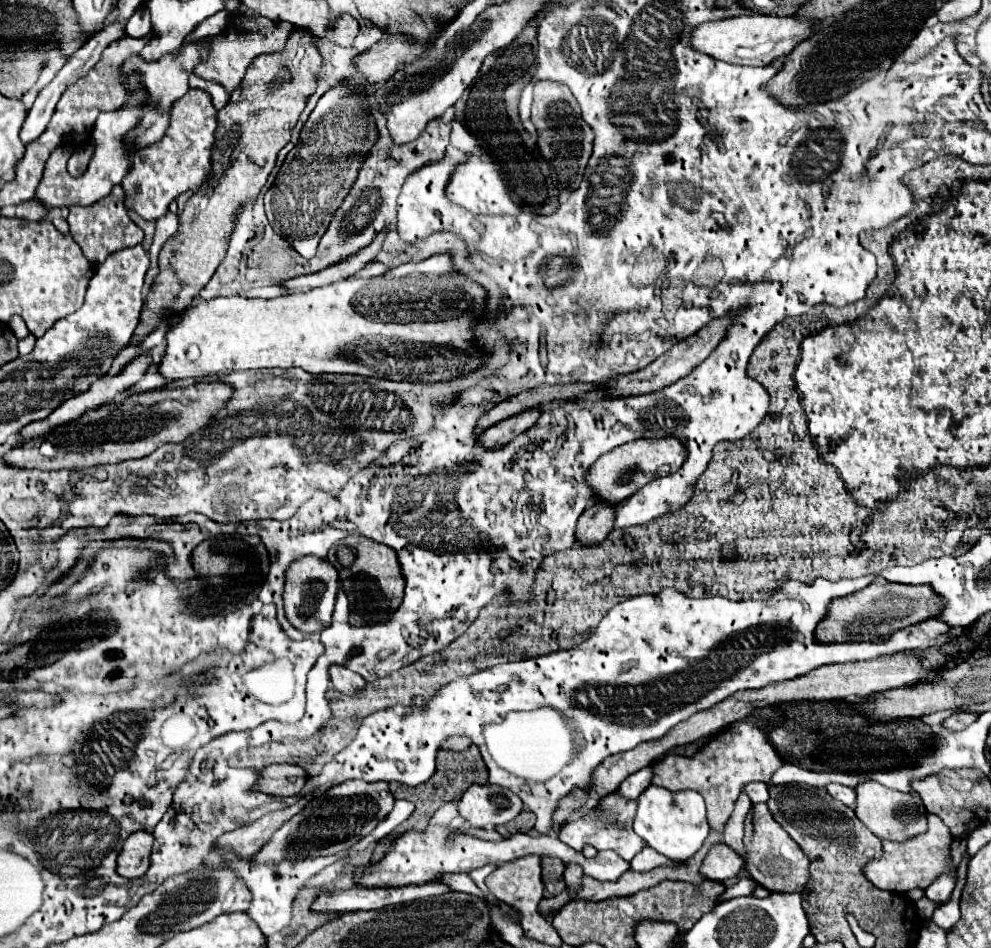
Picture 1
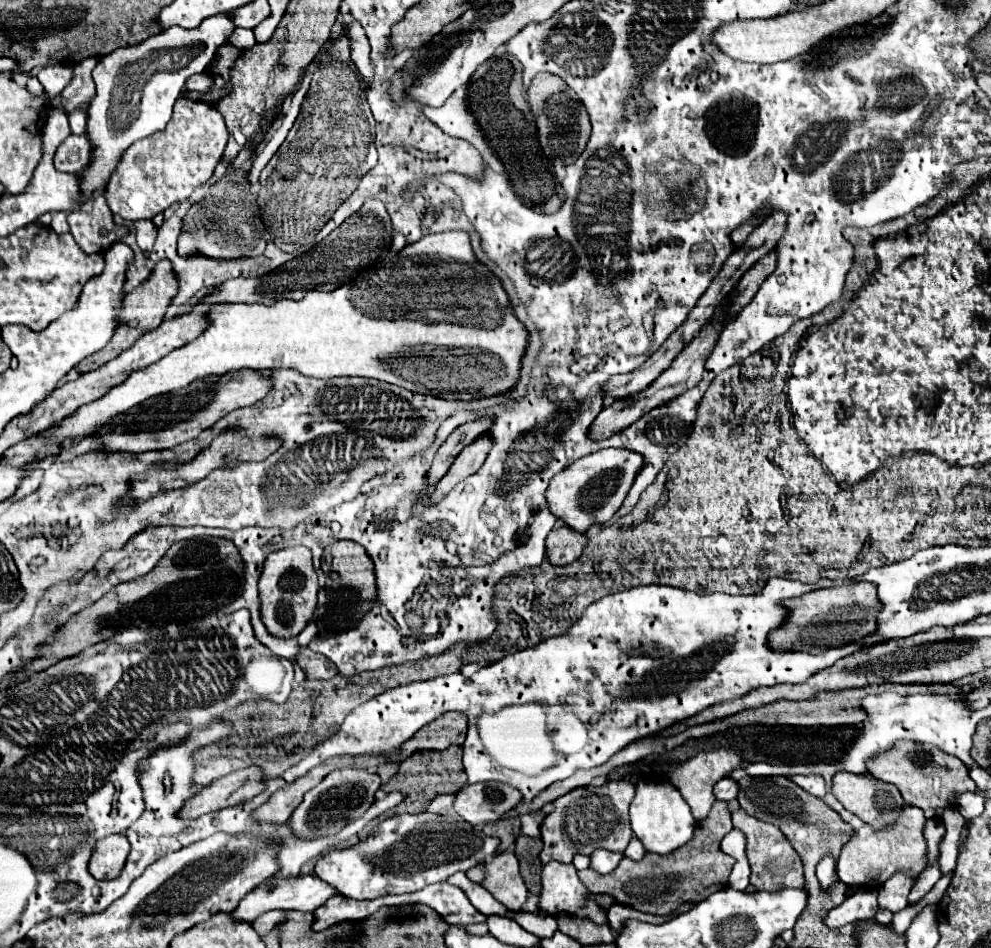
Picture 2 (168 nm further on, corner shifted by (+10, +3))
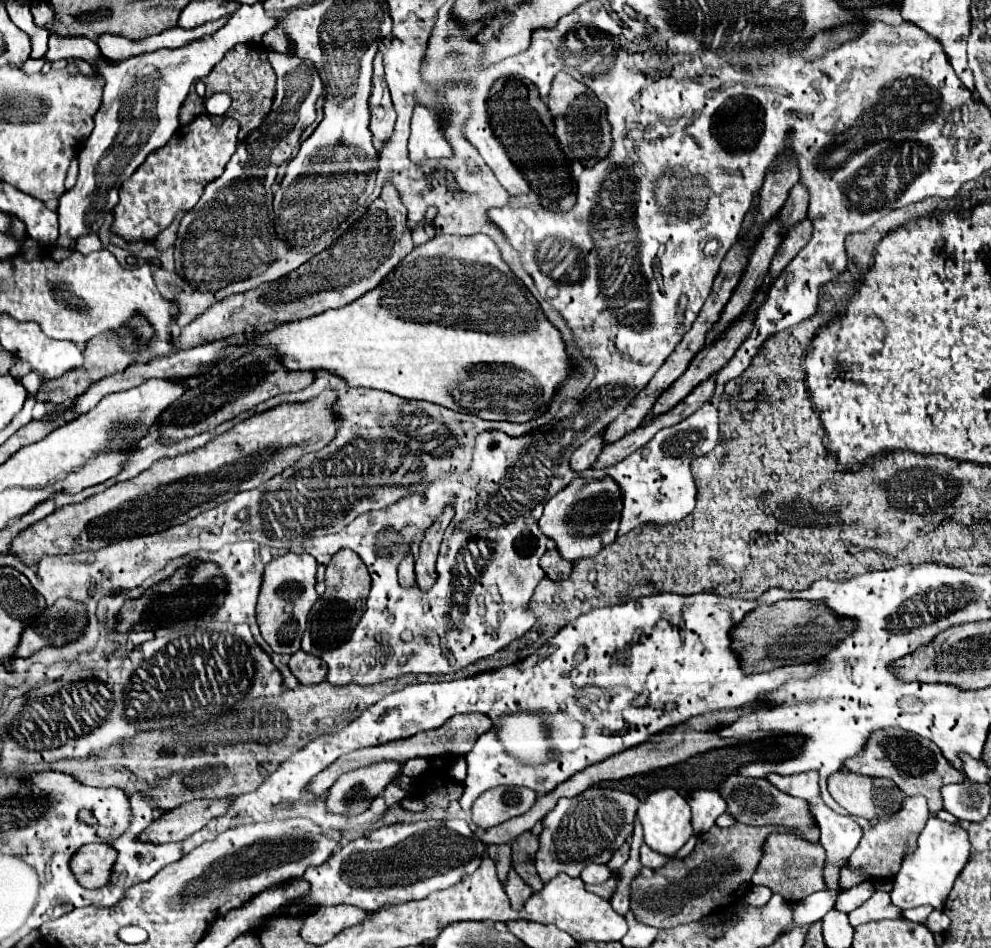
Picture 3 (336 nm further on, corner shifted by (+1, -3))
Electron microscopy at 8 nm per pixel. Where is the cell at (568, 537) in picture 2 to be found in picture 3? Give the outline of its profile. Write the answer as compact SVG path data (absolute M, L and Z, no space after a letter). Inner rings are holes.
M556 549L544 553L544 557L540 559L540 567L552 581L566 579L572 573L572 561L564 561Z

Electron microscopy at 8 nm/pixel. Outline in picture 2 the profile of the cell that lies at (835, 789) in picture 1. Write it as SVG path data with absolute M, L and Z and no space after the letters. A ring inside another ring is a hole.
M793 775L791 777L799 787L803 787L807 793L823 799L827 795L827 785L821 775Z

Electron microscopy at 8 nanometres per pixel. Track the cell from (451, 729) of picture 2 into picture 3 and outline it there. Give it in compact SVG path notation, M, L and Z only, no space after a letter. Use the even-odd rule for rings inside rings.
M470 713L470 715L454 715L450 721L446 721L442 727L438 729L432 729L432 731L424 731L424 733L416 733L412 737L406 739L400 739L392 741L386 744L378 745L375 747L360 749L360 751L354 751L354 753L348 753L344 757L340 757L336 763L332 763L328 769L324 769L322 773L318 773L312 783L310 783L310 789L312 793L326 793L334 781L346 773L346 771L352 771L352 769L360 769L364 765L372 765L372 763L380 763L380 761L398 761L398 763L406 763L408 759L414 759L414 757L438 757L438 755L444 755L444 757L456 757L456 755L464 755L466 749L470 749L476 739L486 733L488 729L492 729L492 719L488 715L482 715L482 713Z

